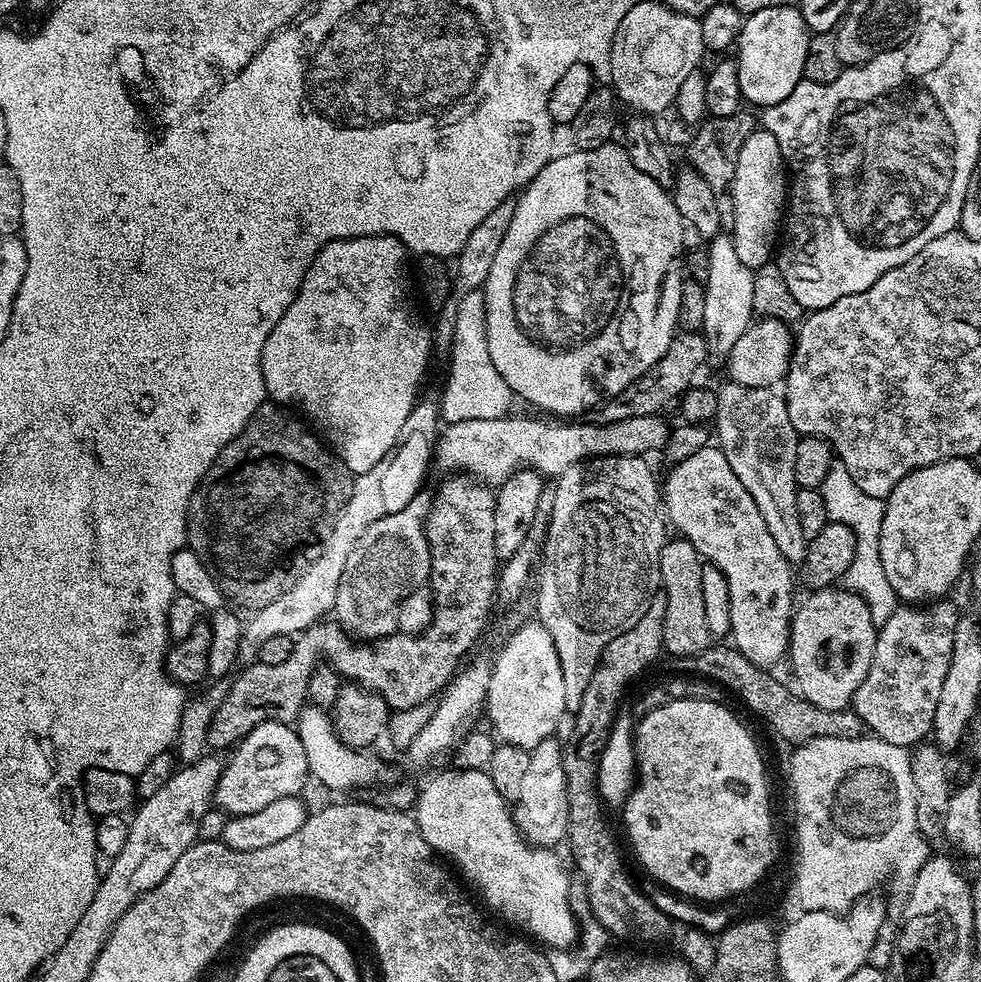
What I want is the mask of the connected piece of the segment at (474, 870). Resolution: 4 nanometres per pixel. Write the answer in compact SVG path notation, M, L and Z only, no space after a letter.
M448 768L425 782L420 797L415 797L414 808L415 804L416 825L422 838L445 861L453 860L460 867L461 877L480 888L481 898L501 916L501 921L521 924L529 937L537 936L532 938L541 945L568 948L577 943L578 925L568 902L570 875L550 849L535 848L524 841L512 821L509 801L494 790L487 771Z

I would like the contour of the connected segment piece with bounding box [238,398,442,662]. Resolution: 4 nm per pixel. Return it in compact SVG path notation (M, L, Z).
M417 399L415 406L410 410L410 418L406 418L402 430L398 433L398 438L386 454L382 454L382 462L377 462L370 466L370 470L359 473L352 481L352 493L346 502L346 506L338 514L334 522L334 530L330 530L330 538L326 546L322 546L322 554L286 590L286 594L274 598L270 606L262 606L251 613L252 617L247 617L242 642L238 646L240 660L252 662L256 660L258 648L262 642L267 642L269 638L275 636L295 637L301 632L305 632L312 624L319 624L325 619L324 615L329 615L334 606L334 598L338 596L338 582L342 578L342 570L346 570L346 558L350 558L350 550L378 522L378 518L386 518L402 506L406 506L415 496L421 495L424 479L428 476L428 467L431 469L434 464L434 449L438 439L438 427L436 423L441 423L442 413L440 405L435 399Z

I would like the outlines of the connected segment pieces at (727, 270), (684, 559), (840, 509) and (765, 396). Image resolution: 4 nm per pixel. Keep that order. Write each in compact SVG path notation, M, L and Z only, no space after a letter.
M721 232L713 237L707 249L710 269L709 277L704 284L706 301L701 333L707 343L709 355L723 359L728 356L738 339L742 338L742 334L753 323L754 270L739 260L731 237L727 233Z
M683 538L669 539L662 546L662 554L660 555L660 587L662 594L666 598L666 610L664 611L664 621L662 622L662 642L664 643L663 651L669 652L669 657L677 656L693 656L702 650L706 650L710 646L713 639L710 630L706 626L706 610L702 599L702 570L705 561L698 554L698 550L694 550L694 546Z
M839 462L833 463L819 490L826 502L829 521L833 524L845 524L856 533L856 557L846 577L847 587L867 602L872 620L877 626L882 625L898 607L896 591L894 586L890 586L890 578L886 578L886 570L882 570L880 557L880 535L885 501L870 495L862 487L861 481L855 480L850 470L846 470Z
M729 380L717 389L716 397L718 410L714 421L714 436L717 447L739 482L757 503L766 528L782 556L794 568L801 567L808 553L809 539L799 524L798 486L794 478L794 467L800 433L790 421L788 404L775 389L742 387Z

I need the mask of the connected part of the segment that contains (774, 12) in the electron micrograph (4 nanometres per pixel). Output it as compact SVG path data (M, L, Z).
M791 3L747 13L734 45L741 97L747 103L749 100L757 104L760 110L782 102L782 98L786 98L786 94L790 94L790 90L804 79L809 35L799 7Z

